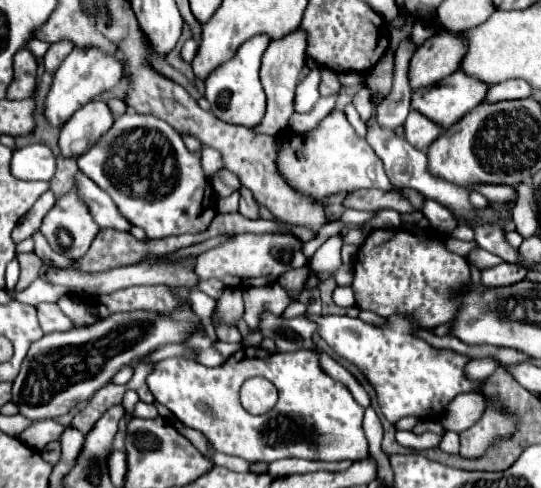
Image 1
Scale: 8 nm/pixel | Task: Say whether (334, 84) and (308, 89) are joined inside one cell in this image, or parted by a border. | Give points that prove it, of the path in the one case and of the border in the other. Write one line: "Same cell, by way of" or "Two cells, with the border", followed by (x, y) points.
Two cells, with the border (318, 68), (319, 73), (321, 74), (319, 85), (321, 97)

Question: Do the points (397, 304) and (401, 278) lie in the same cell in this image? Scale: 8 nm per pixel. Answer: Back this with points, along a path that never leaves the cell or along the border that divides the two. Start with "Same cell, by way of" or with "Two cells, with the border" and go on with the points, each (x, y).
Same cell, by way of (402, 291)

